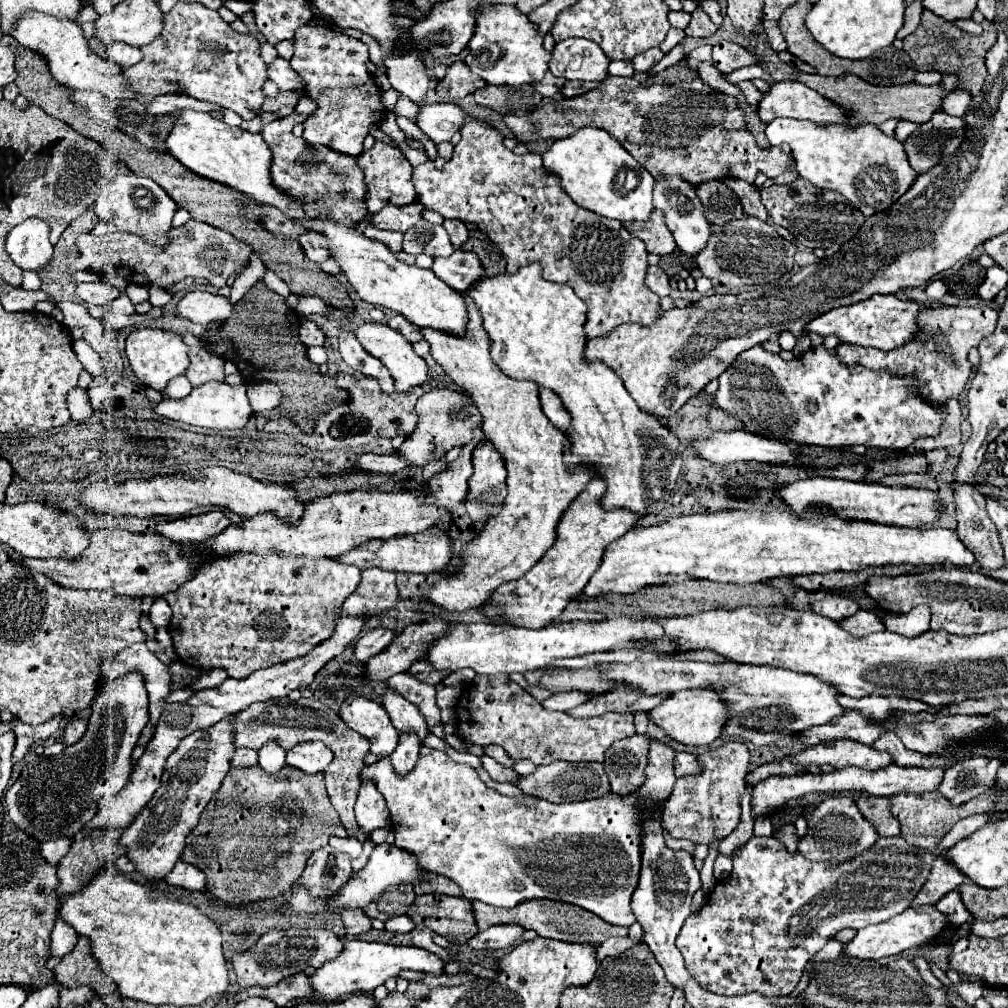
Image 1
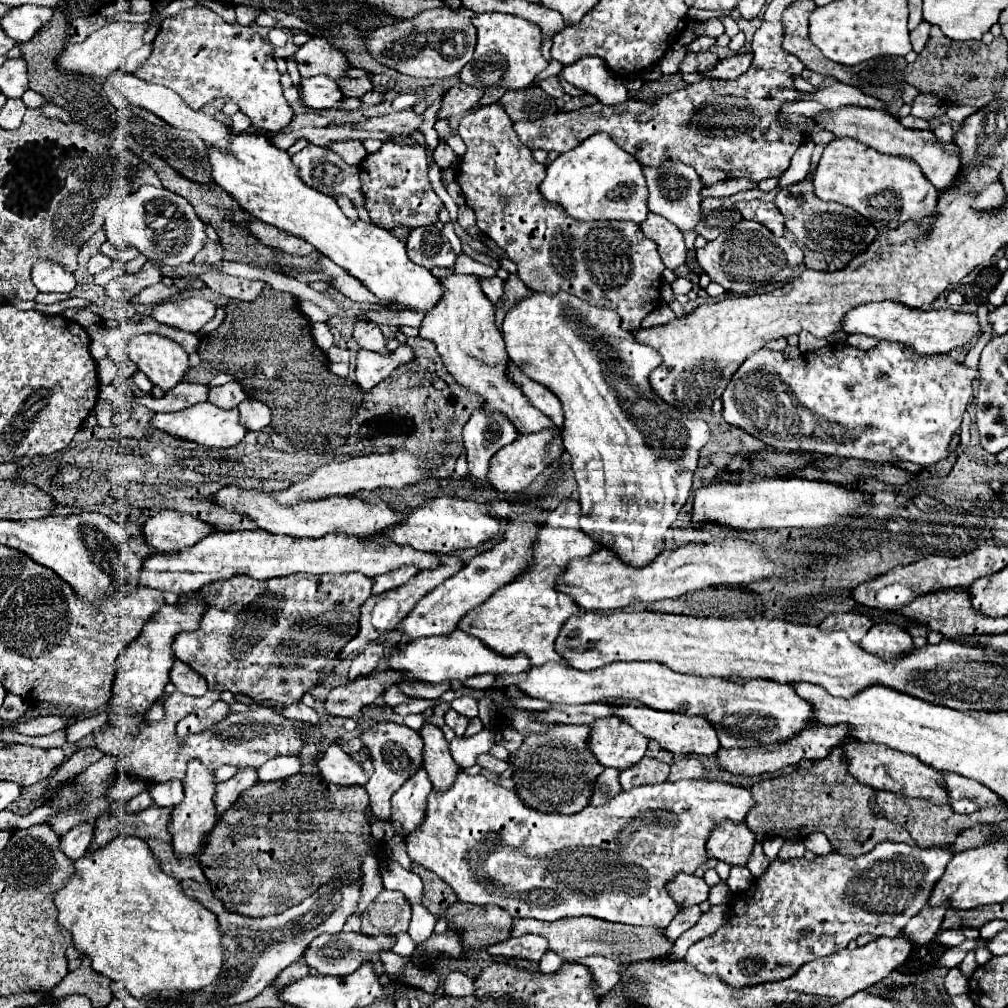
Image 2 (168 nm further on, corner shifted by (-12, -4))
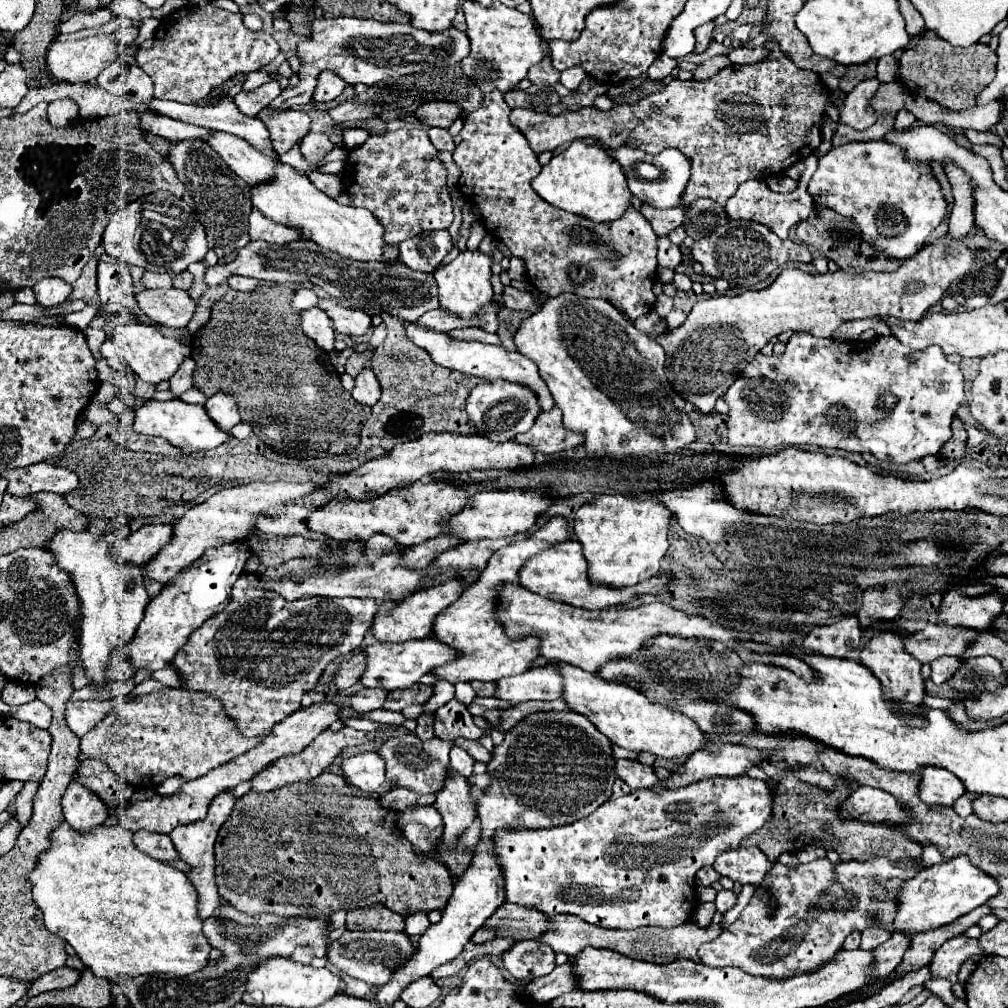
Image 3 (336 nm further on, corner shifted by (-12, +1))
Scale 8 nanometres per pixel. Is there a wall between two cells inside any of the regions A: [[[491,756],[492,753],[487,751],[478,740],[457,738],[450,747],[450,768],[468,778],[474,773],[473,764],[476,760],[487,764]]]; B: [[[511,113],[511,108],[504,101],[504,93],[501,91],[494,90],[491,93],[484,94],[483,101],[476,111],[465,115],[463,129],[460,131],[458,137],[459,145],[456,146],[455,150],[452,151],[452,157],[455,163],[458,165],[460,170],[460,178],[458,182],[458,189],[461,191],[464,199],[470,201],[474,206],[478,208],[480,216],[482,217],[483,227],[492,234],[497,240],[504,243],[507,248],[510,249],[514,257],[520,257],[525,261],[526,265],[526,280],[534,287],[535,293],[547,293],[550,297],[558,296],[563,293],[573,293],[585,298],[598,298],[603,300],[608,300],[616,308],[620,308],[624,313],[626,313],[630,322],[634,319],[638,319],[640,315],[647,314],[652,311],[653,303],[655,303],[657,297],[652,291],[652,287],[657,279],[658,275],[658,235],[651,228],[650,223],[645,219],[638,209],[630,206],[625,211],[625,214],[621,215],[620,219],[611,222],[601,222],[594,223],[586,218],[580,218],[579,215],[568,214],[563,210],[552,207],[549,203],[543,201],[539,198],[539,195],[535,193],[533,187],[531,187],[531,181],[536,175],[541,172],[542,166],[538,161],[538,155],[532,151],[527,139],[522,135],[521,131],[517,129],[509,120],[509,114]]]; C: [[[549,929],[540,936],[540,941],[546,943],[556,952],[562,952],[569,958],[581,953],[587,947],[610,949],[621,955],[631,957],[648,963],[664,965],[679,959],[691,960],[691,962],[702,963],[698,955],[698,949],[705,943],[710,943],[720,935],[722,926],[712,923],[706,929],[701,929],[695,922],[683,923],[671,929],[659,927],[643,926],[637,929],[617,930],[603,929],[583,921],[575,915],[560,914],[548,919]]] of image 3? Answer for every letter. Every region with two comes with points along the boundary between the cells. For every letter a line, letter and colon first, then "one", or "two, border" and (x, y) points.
A: two, border (453, 743), (461, 746), (476, 759)
B: one
C: one

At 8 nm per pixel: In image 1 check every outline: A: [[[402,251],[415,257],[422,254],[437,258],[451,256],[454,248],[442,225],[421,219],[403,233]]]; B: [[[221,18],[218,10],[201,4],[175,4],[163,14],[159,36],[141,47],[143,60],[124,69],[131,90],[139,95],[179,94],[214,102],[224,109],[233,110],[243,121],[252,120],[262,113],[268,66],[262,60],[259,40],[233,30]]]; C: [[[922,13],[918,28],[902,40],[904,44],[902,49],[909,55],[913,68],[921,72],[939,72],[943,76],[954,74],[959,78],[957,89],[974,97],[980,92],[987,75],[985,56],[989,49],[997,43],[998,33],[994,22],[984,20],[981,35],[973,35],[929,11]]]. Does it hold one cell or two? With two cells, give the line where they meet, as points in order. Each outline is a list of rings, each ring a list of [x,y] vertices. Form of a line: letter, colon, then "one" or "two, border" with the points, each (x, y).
A: one
B: one
C: one

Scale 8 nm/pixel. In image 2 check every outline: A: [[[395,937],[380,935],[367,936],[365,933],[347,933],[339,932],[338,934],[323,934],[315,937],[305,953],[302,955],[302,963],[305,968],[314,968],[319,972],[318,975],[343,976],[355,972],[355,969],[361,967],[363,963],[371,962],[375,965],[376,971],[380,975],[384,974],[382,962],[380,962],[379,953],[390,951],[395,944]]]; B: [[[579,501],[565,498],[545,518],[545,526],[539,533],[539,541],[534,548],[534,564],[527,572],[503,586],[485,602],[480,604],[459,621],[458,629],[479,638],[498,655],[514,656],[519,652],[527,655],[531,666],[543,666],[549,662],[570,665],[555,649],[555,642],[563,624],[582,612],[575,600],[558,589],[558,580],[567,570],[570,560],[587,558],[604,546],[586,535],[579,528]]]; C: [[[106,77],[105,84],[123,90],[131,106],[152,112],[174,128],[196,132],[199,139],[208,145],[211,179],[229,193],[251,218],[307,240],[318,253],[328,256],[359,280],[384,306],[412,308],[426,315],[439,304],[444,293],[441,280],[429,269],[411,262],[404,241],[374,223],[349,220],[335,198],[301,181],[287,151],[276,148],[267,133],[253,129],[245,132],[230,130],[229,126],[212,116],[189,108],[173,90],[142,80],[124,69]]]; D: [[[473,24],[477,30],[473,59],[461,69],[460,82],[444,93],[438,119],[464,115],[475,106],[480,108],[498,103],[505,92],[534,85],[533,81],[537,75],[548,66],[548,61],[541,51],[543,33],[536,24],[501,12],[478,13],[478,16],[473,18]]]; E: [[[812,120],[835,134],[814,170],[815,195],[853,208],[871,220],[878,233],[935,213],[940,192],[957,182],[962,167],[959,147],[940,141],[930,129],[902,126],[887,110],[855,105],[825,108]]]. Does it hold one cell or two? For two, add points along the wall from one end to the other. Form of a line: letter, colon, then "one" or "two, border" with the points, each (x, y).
A: one
B: one
C: two, border (229, 128), (226, 133), (226, 144), (224, 147), (215, 145), (208, 147)
D: two, border (460, 81), (469, 83), (482, 92), (478, 105)
E: two, border (835, 137), (851, 137), (878, 151), (907, 156), (918, 165), (924, 176), (939, 192)

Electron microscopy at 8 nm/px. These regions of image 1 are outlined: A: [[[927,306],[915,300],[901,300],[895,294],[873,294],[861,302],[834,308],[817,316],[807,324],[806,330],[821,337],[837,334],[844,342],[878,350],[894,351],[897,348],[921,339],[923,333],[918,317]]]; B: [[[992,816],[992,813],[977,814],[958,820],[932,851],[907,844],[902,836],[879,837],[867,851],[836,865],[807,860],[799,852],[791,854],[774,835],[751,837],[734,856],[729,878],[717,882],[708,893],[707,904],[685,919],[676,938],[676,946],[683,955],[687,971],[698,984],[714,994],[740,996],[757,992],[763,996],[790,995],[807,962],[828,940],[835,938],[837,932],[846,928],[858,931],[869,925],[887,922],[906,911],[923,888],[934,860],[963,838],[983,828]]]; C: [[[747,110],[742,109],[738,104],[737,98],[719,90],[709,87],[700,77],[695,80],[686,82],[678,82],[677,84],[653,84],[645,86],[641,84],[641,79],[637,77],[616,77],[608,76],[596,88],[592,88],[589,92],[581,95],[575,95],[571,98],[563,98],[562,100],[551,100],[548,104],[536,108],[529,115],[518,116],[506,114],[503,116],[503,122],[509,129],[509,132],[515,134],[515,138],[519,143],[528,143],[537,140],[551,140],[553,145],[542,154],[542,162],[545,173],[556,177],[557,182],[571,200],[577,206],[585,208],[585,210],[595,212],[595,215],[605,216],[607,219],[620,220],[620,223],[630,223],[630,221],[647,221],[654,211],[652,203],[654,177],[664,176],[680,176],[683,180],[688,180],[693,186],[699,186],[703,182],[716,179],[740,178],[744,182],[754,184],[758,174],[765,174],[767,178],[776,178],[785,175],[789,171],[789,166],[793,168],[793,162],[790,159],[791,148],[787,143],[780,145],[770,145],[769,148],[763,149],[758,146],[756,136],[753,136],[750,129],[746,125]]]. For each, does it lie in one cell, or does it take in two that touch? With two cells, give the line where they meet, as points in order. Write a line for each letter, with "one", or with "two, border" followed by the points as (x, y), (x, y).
A: one
B: one
C: two, border (553, 141), (566, 137), (586, 125), (598, 127), (606, 131), (654, 176)

